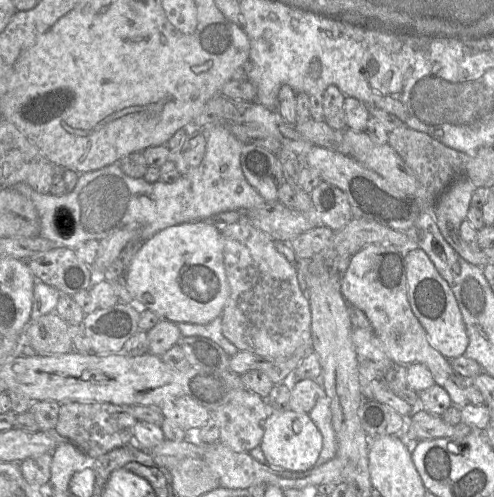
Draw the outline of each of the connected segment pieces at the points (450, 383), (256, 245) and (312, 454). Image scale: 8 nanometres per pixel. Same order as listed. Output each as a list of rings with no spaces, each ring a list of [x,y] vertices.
[[[371,244],[352,256],[341,282],[341,293],[349,306],[362,310],[371,322],[373,332],[392,363],[422,363],[431,372],[436,384],[449,394],[453,405],[468,404],[465,389],[471,379],[458,374],[451,362],[429,341],[427,333],[414,315],[407,296],[406,250],[388,244]]]
[[[244,216],[237,223],[221,231],[223,261],[230,294],[222,311],[222,333],[239,351],[247,351],[264,358],[292,355],[303,344],[311,344],[311,309],[302,292],[297,268],[276,249],[274,241]]]
[[[274,411],[265,423],[265,431],[260,447],[266,463],[272,468],[304,472],[315,466],[322,449],[322,435],[308,413]]]

